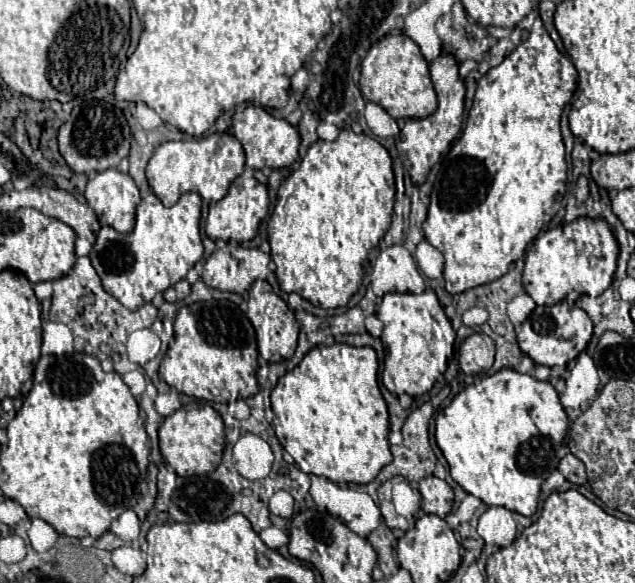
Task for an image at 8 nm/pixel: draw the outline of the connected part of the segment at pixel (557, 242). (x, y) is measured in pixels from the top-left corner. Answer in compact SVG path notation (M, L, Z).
M583 216L569 224L549 228L531 244L525 256L523 286L537 304L545 306L553 306L555 302L563 300L571 290L587 296L599 296L613 282L617 256L619 242L611 226L603 218Z

